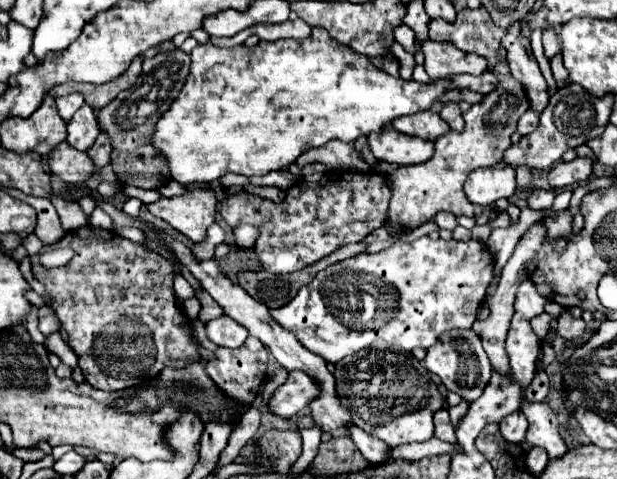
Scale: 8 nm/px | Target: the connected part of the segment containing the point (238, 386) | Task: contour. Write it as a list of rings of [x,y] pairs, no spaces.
[[[249,336],[241,348],[235,348],[235,350],[231,350],[231,348],[217,348],[215,350],[215,358],[211,362],[207,362],[205,370],[225,394],[229,394],[237,402],[241,402],[243,408],[247,408],[253,402],[259,384],[265,380],[267,360],[269,360],[267,348],[257,338]]]

